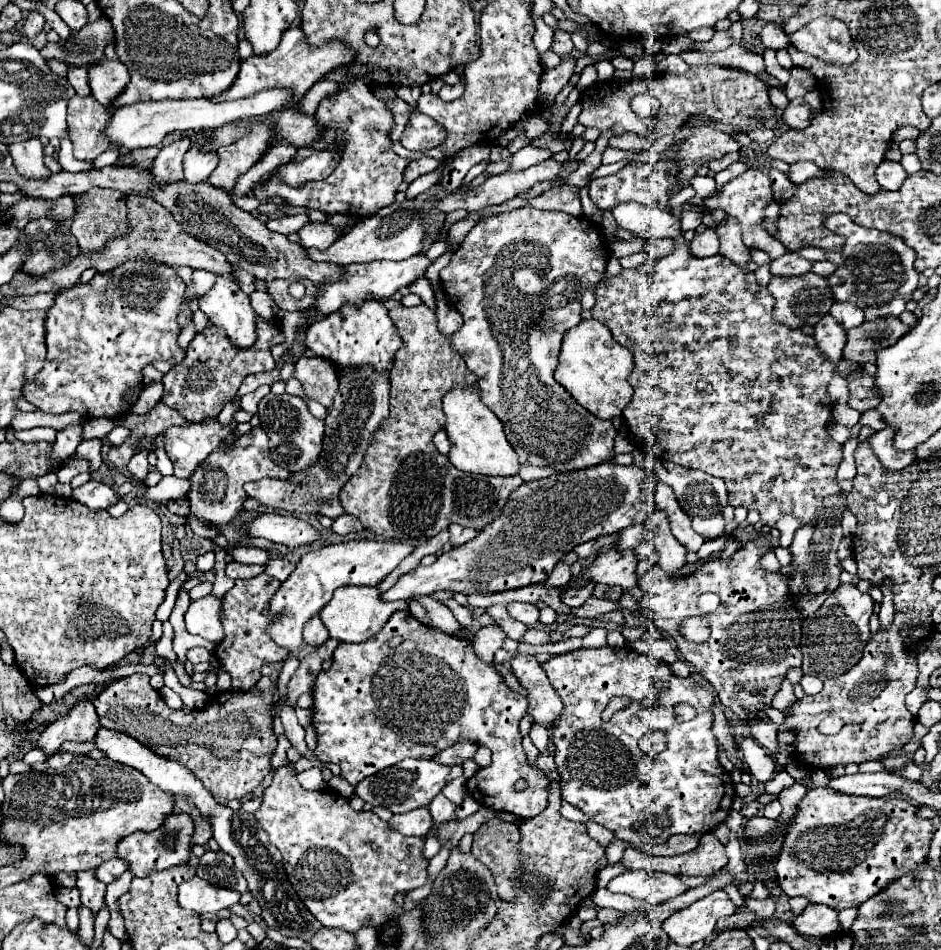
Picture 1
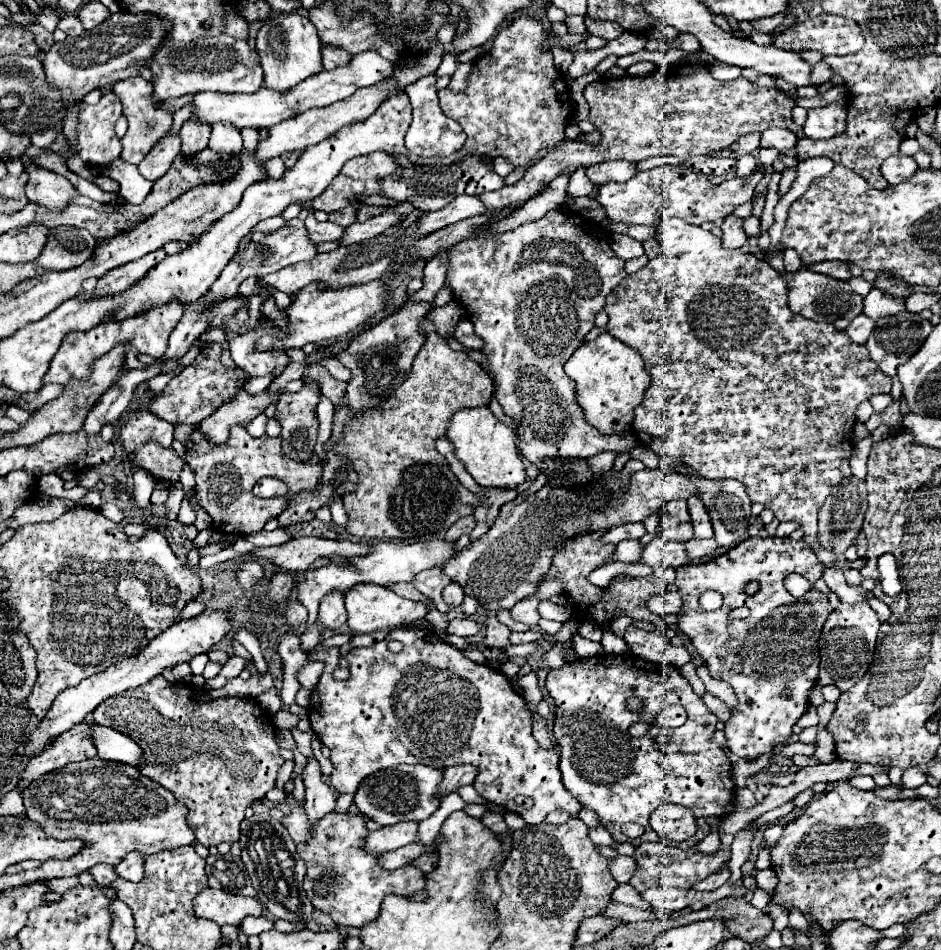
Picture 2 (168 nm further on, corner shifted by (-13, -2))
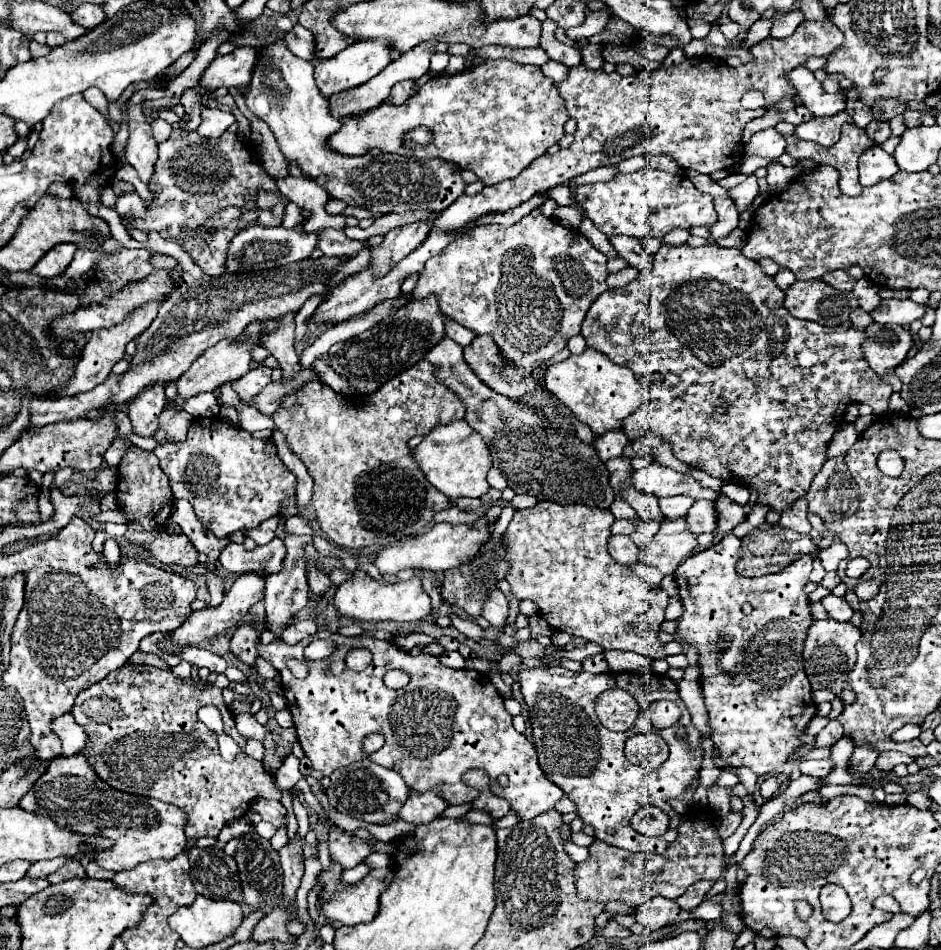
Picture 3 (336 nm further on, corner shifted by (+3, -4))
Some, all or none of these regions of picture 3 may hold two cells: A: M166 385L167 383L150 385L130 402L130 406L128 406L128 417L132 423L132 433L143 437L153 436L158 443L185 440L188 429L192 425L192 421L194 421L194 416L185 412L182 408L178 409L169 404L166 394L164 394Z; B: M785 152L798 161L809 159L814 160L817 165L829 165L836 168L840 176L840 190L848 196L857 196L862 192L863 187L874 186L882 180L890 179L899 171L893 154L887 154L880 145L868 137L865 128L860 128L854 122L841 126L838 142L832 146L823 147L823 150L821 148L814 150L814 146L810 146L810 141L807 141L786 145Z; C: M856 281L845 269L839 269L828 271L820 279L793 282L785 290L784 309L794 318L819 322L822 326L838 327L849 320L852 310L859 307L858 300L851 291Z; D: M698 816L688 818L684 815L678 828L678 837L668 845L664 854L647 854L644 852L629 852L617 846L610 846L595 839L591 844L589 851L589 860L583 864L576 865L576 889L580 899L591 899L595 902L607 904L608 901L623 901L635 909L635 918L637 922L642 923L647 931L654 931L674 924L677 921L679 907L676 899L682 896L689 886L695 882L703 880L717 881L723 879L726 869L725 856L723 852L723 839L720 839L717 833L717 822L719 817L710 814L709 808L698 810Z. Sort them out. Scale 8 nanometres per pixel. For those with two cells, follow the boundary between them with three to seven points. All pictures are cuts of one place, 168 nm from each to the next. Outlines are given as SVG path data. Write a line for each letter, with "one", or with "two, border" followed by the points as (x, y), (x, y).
A: two, border (168, 402), (159, 413), (159, 427), (155, 432), (155, 436)
B: two, border (877, 145), (868, 148), (856, 162), (858, 180), (862, 187)
C: two, border (819, 279), (838, 289), (850, 291)
D: two, border (675, 899), (656, 895), (649, 898), (636, 909)

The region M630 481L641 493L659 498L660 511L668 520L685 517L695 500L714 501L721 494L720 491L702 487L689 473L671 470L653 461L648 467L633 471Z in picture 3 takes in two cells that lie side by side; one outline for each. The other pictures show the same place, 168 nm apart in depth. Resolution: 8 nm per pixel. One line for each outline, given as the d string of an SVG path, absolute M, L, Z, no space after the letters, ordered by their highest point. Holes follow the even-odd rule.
M653 461L648 467L633 471L630 481L641 493L652 494L659 499L683 495L695 500L714 501L721 494L720 491L702 487L689 473L671 470Z
M677 495L660 498L658 505L665 519L668 520L679 520L685 517L688 513L689 507L692 507L692 503L695 499L689 496Z

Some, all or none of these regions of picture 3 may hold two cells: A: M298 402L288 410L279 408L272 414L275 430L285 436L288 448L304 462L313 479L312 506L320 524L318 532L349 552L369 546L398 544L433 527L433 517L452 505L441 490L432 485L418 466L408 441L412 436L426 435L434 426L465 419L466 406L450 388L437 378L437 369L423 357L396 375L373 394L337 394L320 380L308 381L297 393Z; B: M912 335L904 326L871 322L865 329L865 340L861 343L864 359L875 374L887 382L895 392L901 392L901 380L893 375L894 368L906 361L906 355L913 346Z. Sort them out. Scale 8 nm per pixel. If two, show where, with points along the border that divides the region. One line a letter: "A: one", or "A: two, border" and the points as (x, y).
A: one
B: one

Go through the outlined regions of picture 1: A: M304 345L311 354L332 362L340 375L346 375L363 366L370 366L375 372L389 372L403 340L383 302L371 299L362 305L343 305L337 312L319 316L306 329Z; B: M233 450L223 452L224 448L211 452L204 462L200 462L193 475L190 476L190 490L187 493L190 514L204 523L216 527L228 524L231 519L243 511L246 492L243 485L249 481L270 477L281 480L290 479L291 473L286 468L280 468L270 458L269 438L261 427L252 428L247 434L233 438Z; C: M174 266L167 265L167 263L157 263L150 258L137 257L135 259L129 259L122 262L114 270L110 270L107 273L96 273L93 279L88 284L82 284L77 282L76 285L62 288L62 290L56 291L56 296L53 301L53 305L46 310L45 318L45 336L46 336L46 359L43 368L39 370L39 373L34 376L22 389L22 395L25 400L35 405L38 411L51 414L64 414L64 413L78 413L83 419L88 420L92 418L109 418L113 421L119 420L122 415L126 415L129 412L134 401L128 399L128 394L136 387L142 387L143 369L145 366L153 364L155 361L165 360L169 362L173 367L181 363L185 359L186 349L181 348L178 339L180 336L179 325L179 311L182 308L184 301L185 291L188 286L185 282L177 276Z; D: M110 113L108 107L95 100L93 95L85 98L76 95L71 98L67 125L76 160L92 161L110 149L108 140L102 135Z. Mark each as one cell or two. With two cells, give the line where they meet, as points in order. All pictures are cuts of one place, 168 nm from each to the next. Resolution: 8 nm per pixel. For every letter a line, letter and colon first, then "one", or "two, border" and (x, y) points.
A: one
B: one
C: one
D: one

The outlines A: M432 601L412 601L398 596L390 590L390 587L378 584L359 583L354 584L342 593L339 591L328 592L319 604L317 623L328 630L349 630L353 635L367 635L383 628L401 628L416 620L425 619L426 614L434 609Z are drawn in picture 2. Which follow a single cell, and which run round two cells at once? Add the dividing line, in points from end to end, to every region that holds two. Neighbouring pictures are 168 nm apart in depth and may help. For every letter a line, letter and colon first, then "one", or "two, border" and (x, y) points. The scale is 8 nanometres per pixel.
A: two, border (345, 593), (346, 610), (346, 627)

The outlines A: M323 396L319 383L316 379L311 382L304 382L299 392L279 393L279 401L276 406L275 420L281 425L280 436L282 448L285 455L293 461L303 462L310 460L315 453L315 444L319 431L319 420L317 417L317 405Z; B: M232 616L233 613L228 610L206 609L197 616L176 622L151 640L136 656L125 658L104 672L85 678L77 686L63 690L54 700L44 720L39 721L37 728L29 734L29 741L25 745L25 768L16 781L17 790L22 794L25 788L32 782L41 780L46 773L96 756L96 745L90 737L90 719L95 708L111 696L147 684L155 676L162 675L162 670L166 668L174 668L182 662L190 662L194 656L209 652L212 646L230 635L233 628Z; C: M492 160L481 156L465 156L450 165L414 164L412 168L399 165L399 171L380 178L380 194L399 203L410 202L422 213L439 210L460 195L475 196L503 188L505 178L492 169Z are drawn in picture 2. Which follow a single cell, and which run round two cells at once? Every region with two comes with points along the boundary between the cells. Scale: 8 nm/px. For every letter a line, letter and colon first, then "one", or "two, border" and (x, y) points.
A: one
B: two, border (89, 720), (76, 723), (60, 733), (39, 752), (31, 755), (26, 760)
C: one

